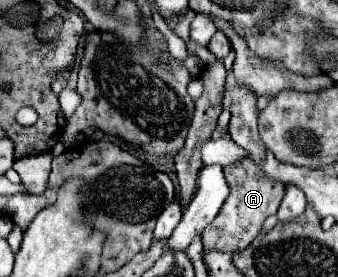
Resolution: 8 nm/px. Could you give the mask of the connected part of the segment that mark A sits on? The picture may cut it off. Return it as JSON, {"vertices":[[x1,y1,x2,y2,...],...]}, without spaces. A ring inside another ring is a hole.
{"vertices":[[251,158,227,164,223,170,231,194,225,200,217,218,203,230,203,246,205,250,217,250,217,252,239,252,255,240,263,220,271,214,277,214,277,208,285,196,285,186,281,182,267,180,267,176,259,172,259,168]]}

